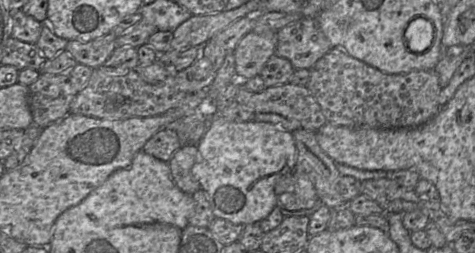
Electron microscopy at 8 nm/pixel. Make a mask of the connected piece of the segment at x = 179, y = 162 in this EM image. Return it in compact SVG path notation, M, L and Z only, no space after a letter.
M195 144L182 145L168 161L172 178L183 192L193 195L200 183L192 175L198 149Z

